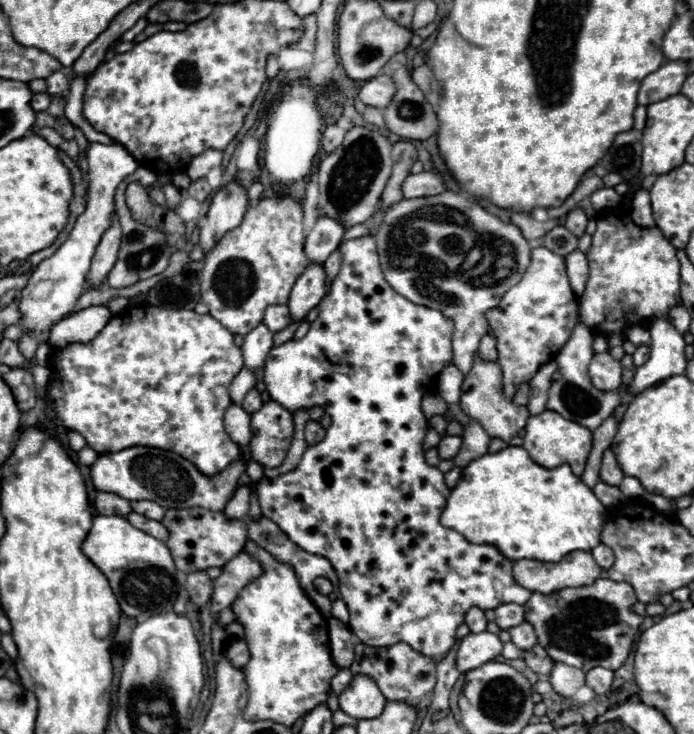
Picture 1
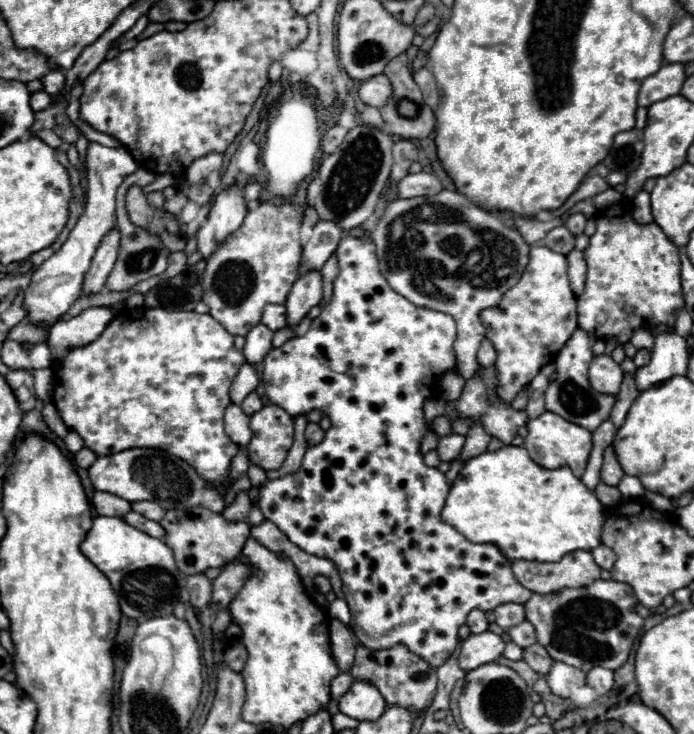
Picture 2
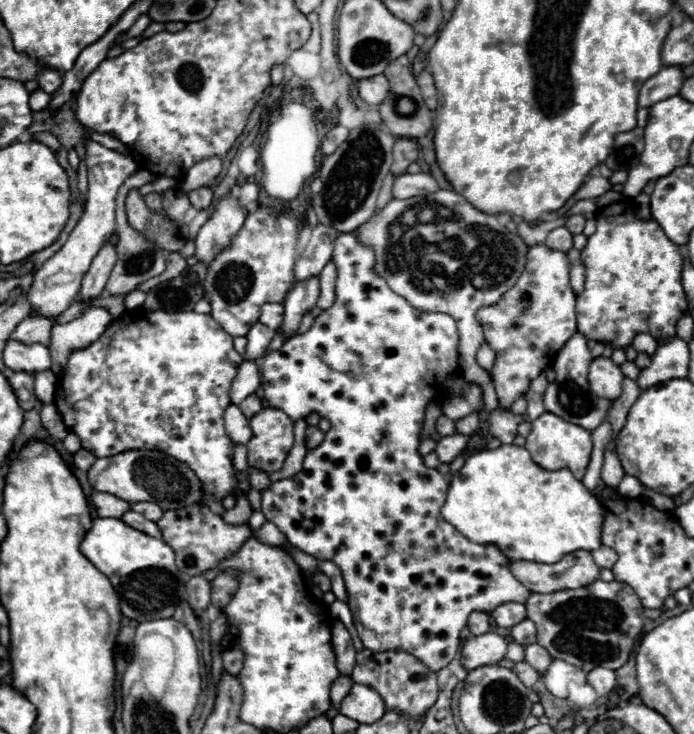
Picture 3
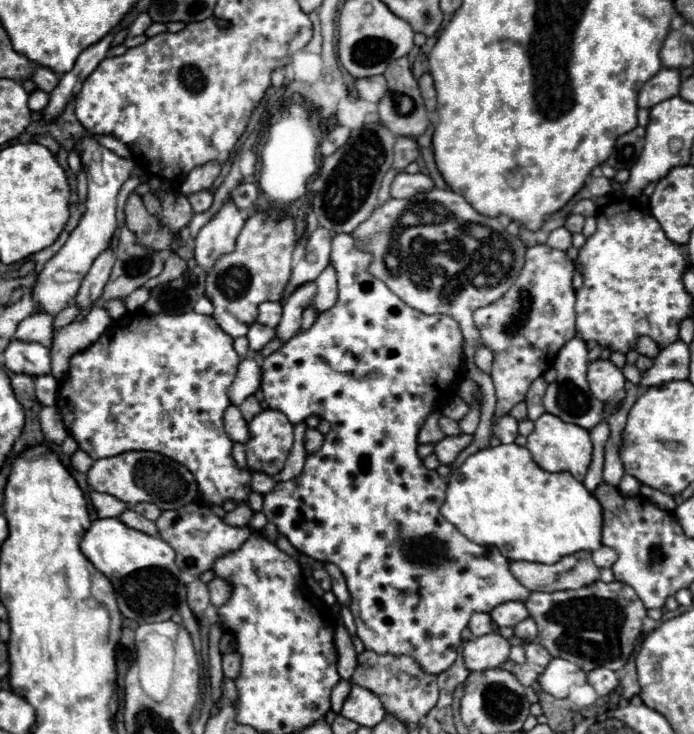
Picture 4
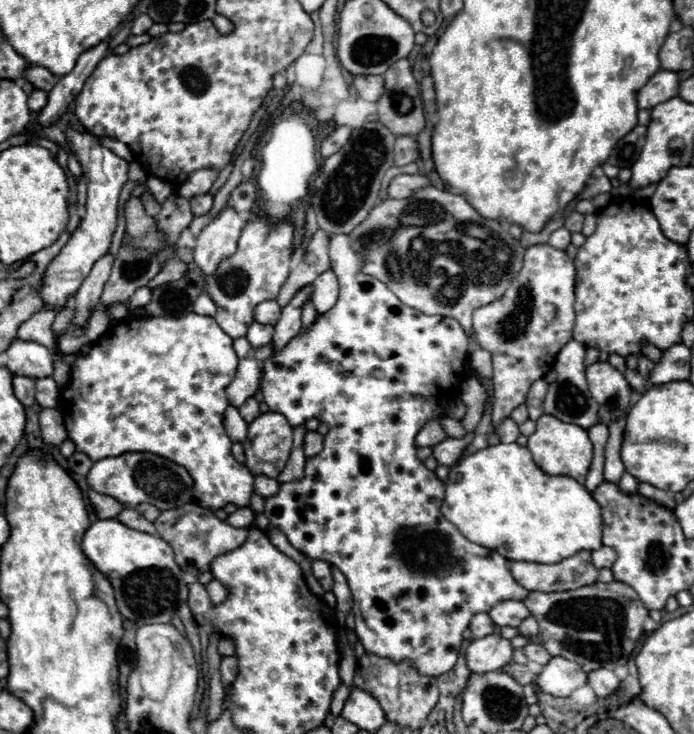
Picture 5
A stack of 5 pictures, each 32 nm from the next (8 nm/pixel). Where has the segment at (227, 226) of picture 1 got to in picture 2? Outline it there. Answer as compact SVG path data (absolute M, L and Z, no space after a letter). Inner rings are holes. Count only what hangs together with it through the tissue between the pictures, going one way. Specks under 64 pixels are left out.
M228 186L214 198L210 214L198 230L198 250L204 258L208 258L220 242L226 240L226 236L240 228L248 210L244 196L238 192L238 186Z

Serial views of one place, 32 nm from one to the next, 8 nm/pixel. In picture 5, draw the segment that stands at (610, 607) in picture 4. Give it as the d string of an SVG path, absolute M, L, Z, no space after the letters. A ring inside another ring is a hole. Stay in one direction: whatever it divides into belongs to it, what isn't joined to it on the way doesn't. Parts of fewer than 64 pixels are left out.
M594 582L578 590L566 592L530 592L524 606L536 616L540 632L538 640L550 652L550 656L562 656L592 672L596 668L614 670L628 662L638 638L644 632L644 620L648 610L636 592L624 582Z

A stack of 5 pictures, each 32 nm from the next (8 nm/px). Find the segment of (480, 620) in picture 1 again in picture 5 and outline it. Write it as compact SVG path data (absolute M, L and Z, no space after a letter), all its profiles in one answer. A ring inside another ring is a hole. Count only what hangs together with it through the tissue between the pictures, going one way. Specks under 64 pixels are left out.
M474 614L474 618L470 620L470 630L474 638L484 638L494 632L494 624L488 614Z

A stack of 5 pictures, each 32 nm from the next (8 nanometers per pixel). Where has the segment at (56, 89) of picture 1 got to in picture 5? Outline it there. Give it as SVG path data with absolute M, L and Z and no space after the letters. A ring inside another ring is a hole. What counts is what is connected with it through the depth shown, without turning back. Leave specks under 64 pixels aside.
M32 66L32 68L28 68L24 78L26 78L28 82L32 82L36 88L44 90L44 92L50 92L50 90L54 88L54 84L58 82L58 78L56 78L50 70L46 70L46 68L42 68L42 66Z

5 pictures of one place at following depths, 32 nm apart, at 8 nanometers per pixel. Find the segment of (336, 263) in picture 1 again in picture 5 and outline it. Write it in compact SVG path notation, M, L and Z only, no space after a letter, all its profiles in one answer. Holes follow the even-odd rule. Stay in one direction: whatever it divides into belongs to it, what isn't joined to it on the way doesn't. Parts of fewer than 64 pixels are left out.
M332 270L322 272L314 280L314 294L312 294L312 304L316 306L318 314L328 312L338 300L338 280Z

